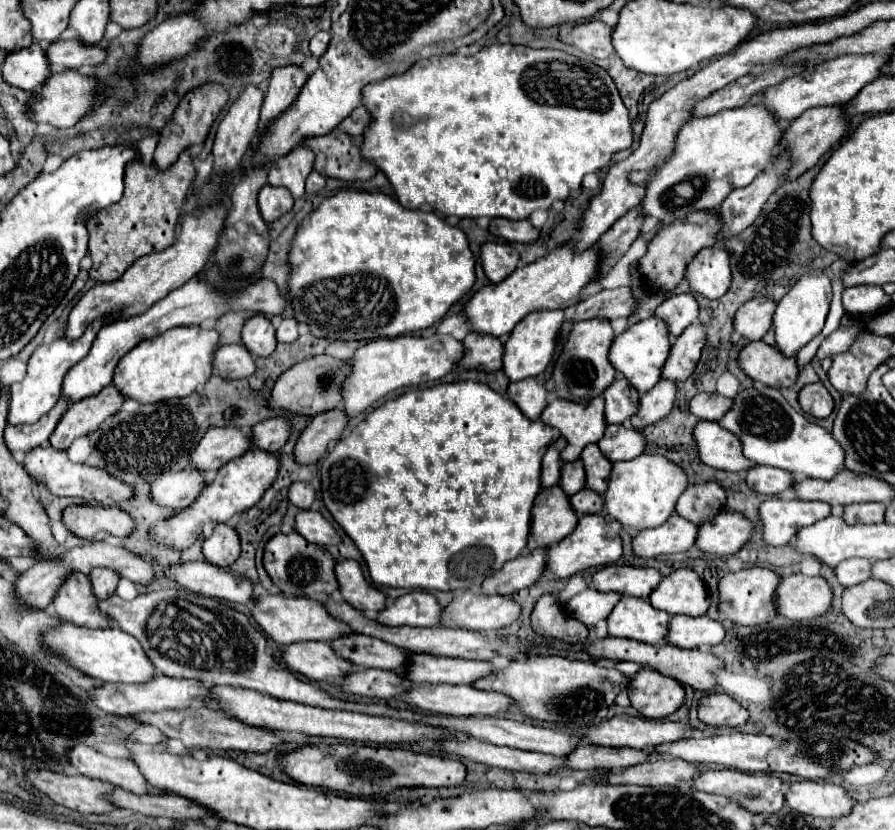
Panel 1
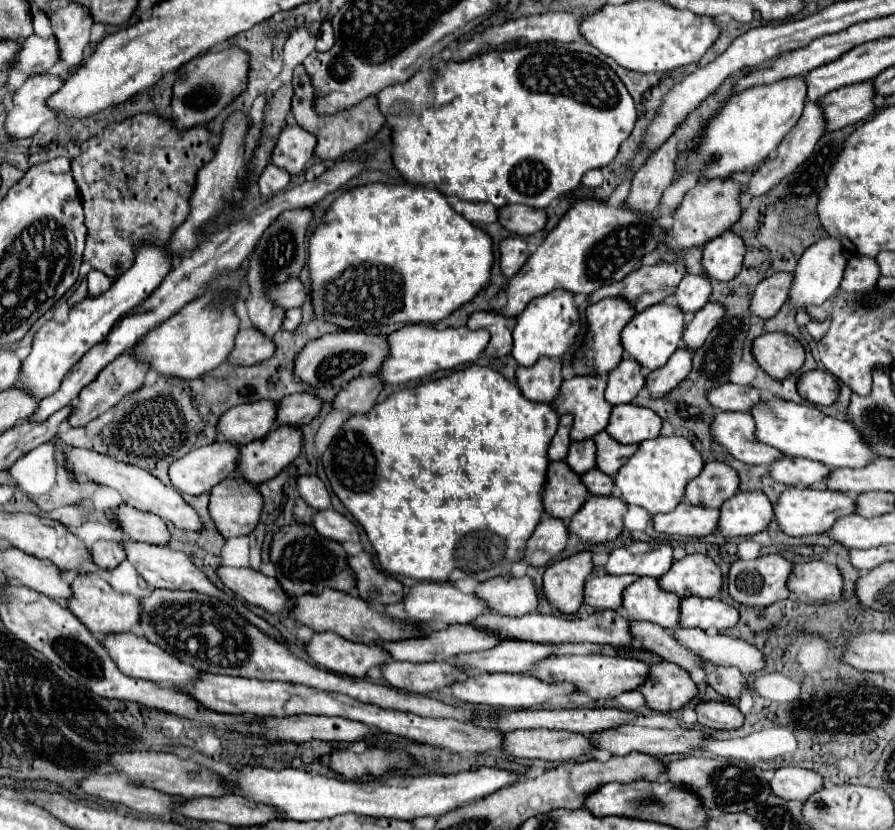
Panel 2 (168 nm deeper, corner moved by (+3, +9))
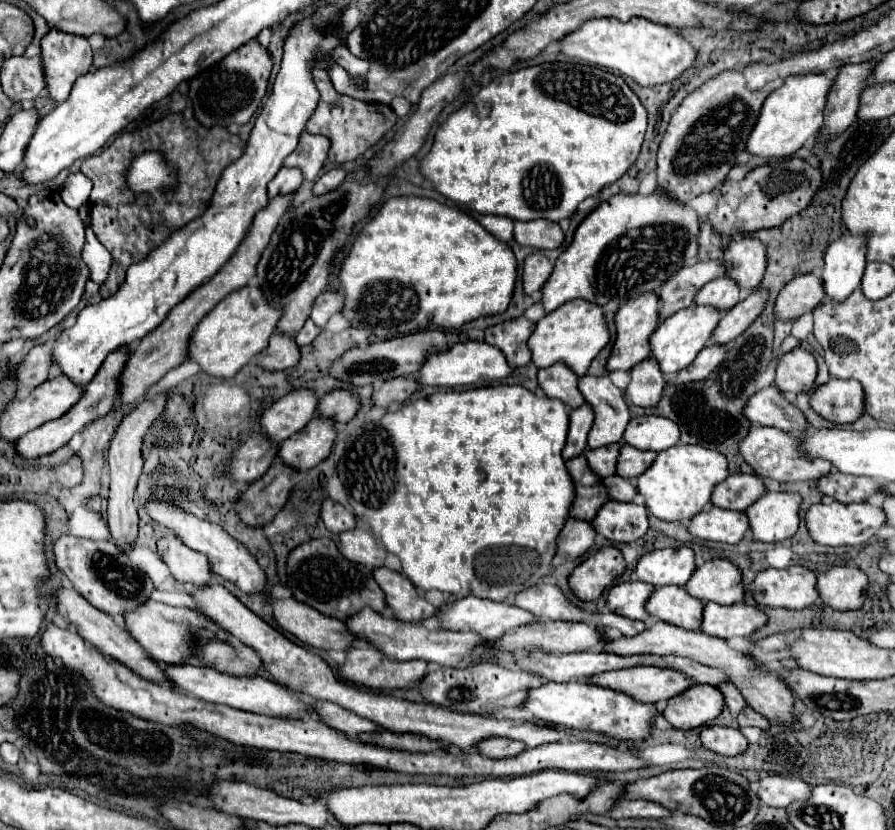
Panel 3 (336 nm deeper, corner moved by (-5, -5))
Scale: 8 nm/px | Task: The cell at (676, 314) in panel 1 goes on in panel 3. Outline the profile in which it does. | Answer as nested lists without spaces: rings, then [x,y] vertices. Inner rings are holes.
[[[723,276],[723,278],[717,278],[717,280],[705,284],[697,292],[695,304],[709,304],[719,310],[729,310],[739,300],[741,300],[741,288],[737,286],[737,282],[733,282],[733,278],[729,278],[729,276]]]

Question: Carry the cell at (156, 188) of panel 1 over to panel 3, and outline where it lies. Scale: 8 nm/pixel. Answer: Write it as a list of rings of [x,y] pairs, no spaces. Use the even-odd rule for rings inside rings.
[[[169,114],[151,126],[119,134],[101,154],[83,160],[81,172],[93,180],[93,192],[89,198],[91,230],[113,256],[109,276],[101,284],[103,298],[109,298],[117,292],[131,264],[145,260],[149,252],[161,246],[173,232],[177,232],[193,218],[205,212],[205,206],[209,206],[211,202],[215,184],[223,168],[235,162],[243,152],[245,142],[237,134],[231,134],[227,128],[223,126],[205,128],[195,118],[187,120],[181,114]],[[145,150],[161,150],[167,162],[177,166],[179,172],[177,188],[165,194],[135,194],[127,188],[125,182],[127,168],[133,156]]]

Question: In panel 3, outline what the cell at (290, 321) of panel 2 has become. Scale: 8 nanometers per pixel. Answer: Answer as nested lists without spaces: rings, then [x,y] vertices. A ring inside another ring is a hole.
[[[307,320],[307,322],[305,322],[305,326],[301,328],[301,332],[295,336],[295,340],[297,340],[297,344],[299,344],[299,346],[305,346],[305,344],[313,342],[319,334],[321,334],[321,328],[319,328],[319,326],[315,326],[315,322],[313,322],[313,320]]]

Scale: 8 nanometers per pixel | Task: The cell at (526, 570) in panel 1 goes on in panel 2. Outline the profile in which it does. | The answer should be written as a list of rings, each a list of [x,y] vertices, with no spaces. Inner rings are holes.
[[[543,516],[527,542],[523,562],[527,562],[529,566],[547,566],[565,548],[567,538],[569,534],[565,522]]]

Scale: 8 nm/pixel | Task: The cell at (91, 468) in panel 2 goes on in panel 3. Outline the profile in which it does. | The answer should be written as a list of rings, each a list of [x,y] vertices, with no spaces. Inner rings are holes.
[[[149,502],[147,504],[147,510],[151,514],[153,520],[157,520],[161,526],[165,528],[171,528],[173,532],[177,532],[183,540],[185,546],[205,554],[209,558],[209,564],[213,568],[215,574],[219,574],[221,578],[233,582],[241,592],[247,592],[247,594],[253,594],[253,592],[263,592],[265,590],[265,584],[267,584],[267,574],[263,572],[263,568],[257,564],[257,560],[249,554],[249,550],[233,540],[229,534],[225,534],[225,530],[217,524],[211,524],[207,520],[199,520],[195,518],[193,514],[187,514],[179,508],[175,508],[173,504],[165,504],[165,502]]]

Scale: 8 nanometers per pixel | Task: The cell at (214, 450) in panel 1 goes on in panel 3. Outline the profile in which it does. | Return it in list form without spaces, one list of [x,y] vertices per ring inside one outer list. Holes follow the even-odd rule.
[[[293,390],[285,394],[265,410],[261,418],[263,432],[275,442],[291,438],[295,432],[303,430],[311,418],[315,418],[317,402],[319,398],[313,390]]]

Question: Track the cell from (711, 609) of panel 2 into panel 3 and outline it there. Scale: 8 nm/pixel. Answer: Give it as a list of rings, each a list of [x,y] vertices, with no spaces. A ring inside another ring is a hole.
[[[707,602],[703,610],[701,630],[709,636],[727,640],[733,636],[751,636],[757,628],[763,628],[765,624],[767,614],[757,606],[749,604],[721,606],[717,602]]]

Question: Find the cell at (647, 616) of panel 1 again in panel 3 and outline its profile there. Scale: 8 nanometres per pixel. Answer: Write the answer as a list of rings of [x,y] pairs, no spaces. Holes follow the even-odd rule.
[[[681,586],[655,588],[647,602],[647,612],[655,620],[663,620],[685,630],[699,630],[705,602],[687,594]]]

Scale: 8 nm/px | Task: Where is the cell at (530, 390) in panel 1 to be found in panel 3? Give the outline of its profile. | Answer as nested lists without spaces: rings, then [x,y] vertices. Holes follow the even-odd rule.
[[[557,362],[557,366],[539,370],[539,386],[545,390],[545,394],[549,398],[563,400],[569,408],[577,408],[585,402],[577,388],[577,382],[577,374],[573,374],[569,366],[561,366],[561,362]]]

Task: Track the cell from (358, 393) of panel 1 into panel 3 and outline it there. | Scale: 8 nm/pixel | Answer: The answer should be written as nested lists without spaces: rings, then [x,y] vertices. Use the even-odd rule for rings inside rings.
[[[471,340],[471,342],[461,342],[459,346],[451,346],[449,352],[441,352],[427,358],[427,362],[419,372],[419,382],[431,384],[431,386],[465,386],[479,380],[501,380],[511,372],[513,370],[505,362],[505,356],[501,354],[501,350],[497,350],[487,342]]]

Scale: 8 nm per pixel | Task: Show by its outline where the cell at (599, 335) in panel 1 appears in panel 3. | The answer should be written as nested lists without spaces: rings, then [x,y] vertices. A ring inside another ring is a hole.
[[[655,292],[643,294],[635,300],[627,300],[619,312],[615,314],[615,324],[617,324],[617,340],[613,344],[611,356],[607,360],[607,370],[631,370],[635,364],[639,364],[641,360],[651,356],[651,348],[649,348],[649,338],[655,332],[657,324],[659,324],[659,308],[661,308],[661,300],[657,298]]]

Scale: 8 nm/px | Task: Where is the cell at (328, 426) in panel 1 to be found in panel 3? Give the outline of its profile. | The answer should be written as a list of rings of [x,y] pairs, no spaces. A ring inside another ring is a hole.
[[[391,378],[373,394],[373,402],[377,408],[387,410],[393,400],[407,400],[413,392],[417,392],[421,384],[415,378]]]

